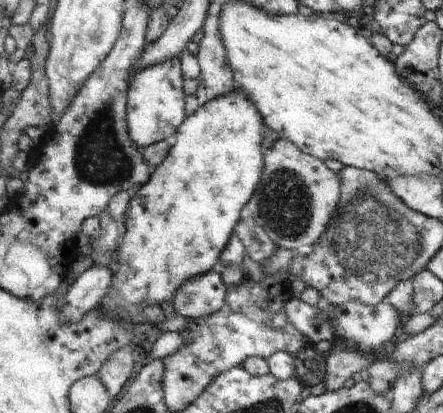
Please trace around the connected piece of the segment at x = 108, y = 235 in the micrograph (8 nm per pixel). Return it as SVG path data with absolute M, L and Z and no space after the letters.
M106 210L104 213L100 214L101 226L102 226L102 238L98 240L98 242L92 242L91 248L94 253L92 253L93 264L96 266L100 266L100 264L104 264L104 266L113 266L114 261L112 260L112 254L114 252L119 251L122 244L124 244L123 238L123 230L117 224L116 218L112 218L110 214L106 214Z

